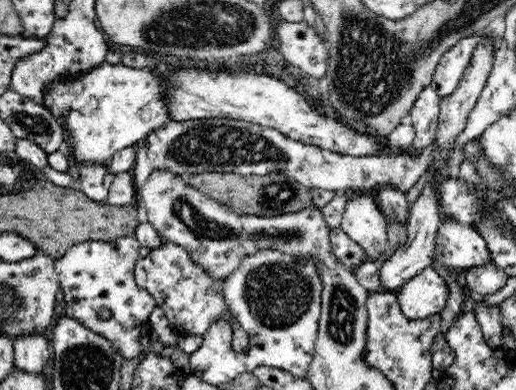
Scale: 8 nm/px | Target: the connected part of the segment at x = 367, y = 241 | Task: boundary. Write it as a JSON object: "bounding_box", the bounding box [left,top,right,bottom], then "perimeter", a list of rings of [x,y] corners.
{"bounding_box":[341,195,387,261],"perimeter":[[[348,195],[341,228],[362,247],[368,261],[381,259],[387,243],[387,219],[373,195]]]}

